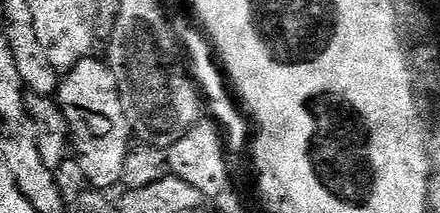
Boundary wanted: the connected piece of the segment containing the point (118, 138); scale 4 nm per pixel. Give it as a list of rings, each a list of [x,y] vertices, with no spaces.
[[[96,58],[81,60],[61,76],[56,102],[70,126],[72,147],[87,184],[94,189],[110,189],[106,187],[117,188],[122,182],[124,161],[132,149],[132,132],[110,64]]]

